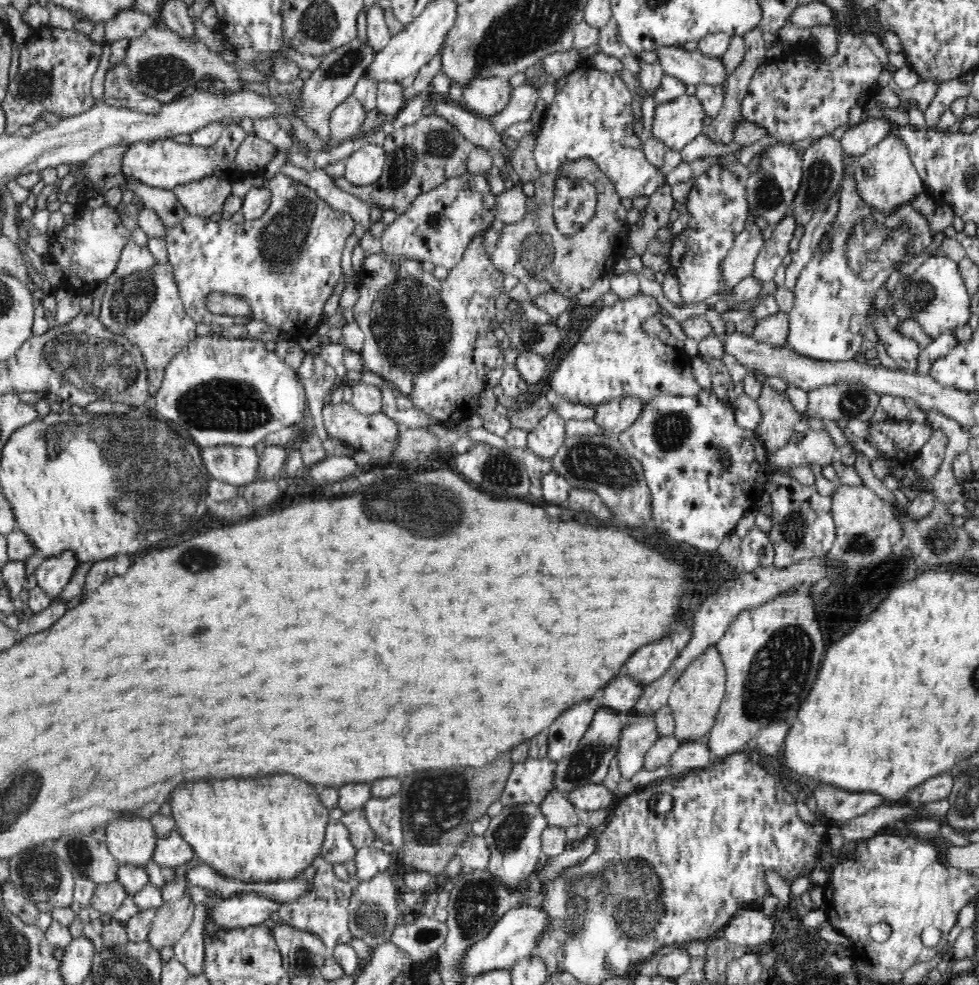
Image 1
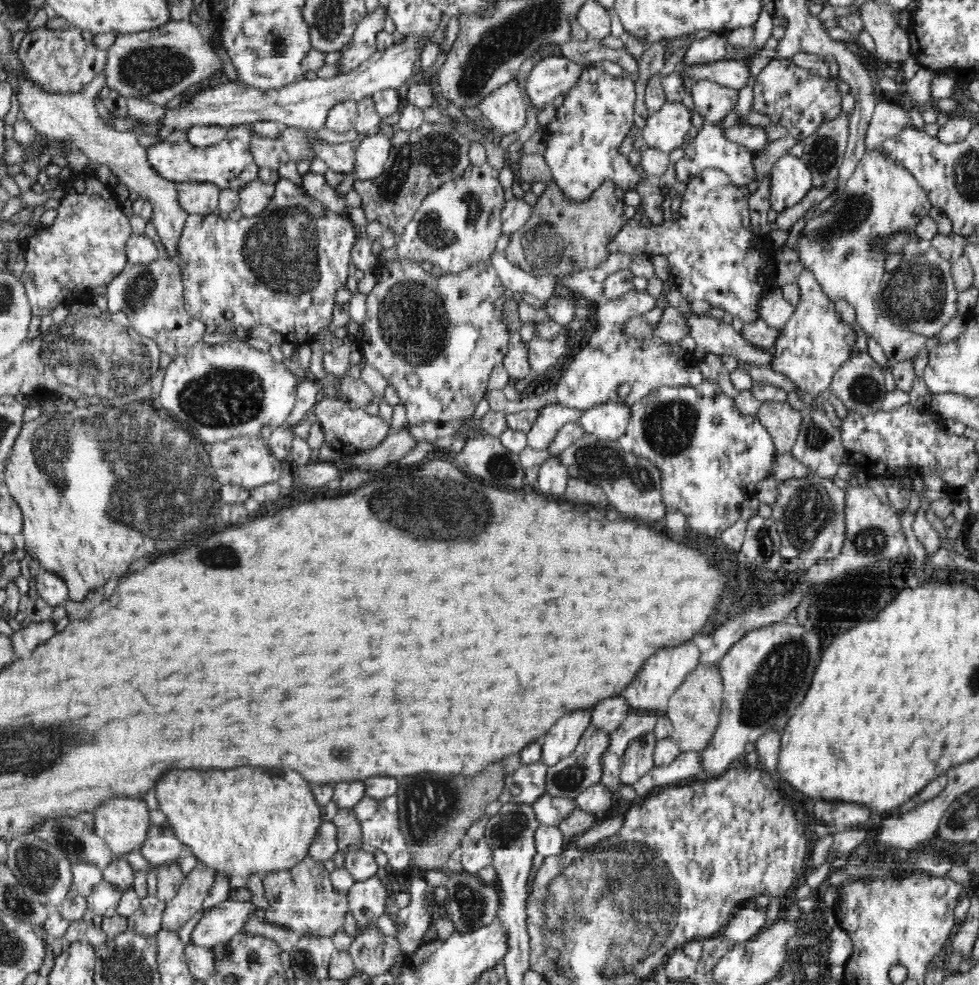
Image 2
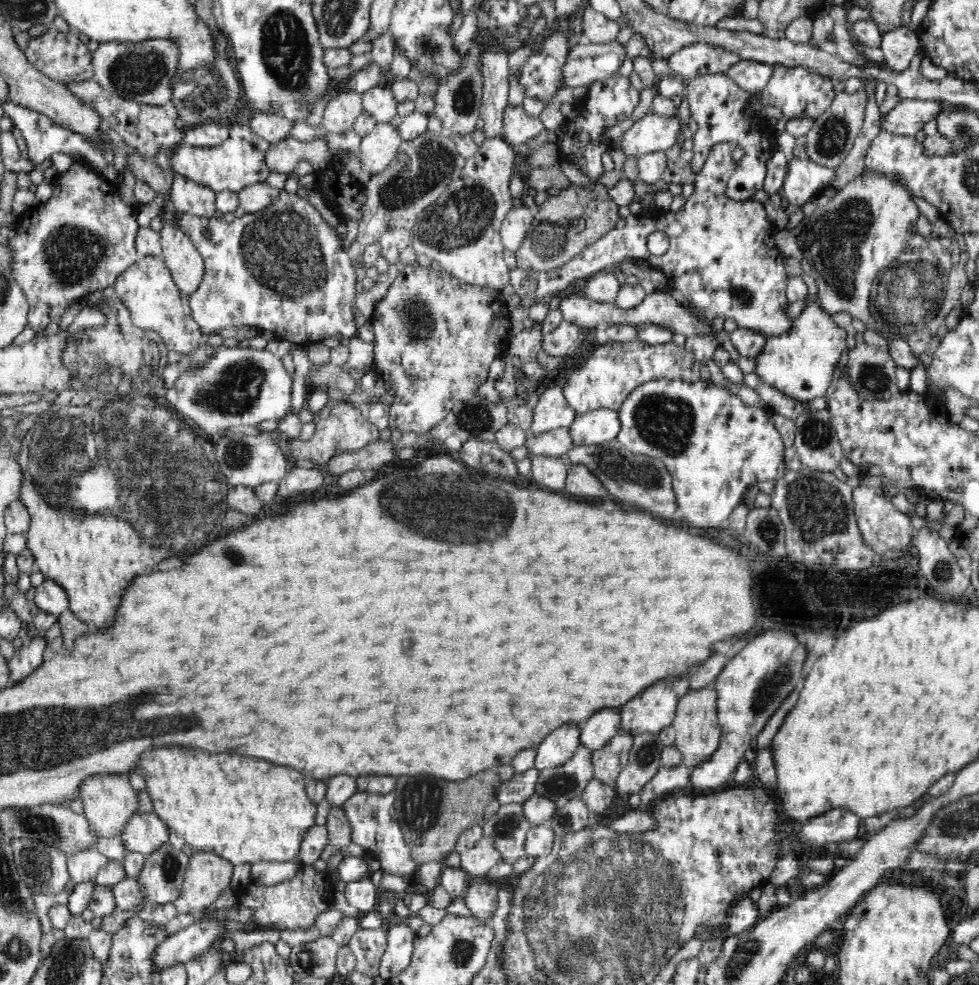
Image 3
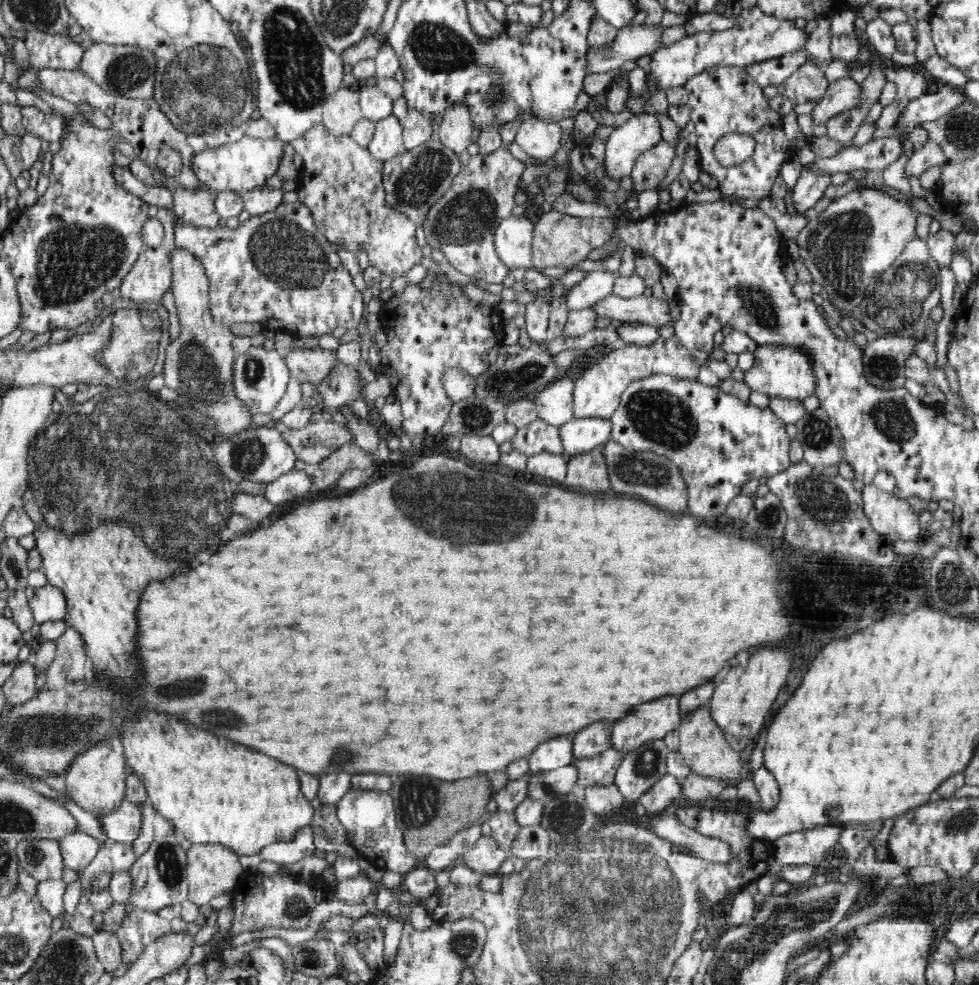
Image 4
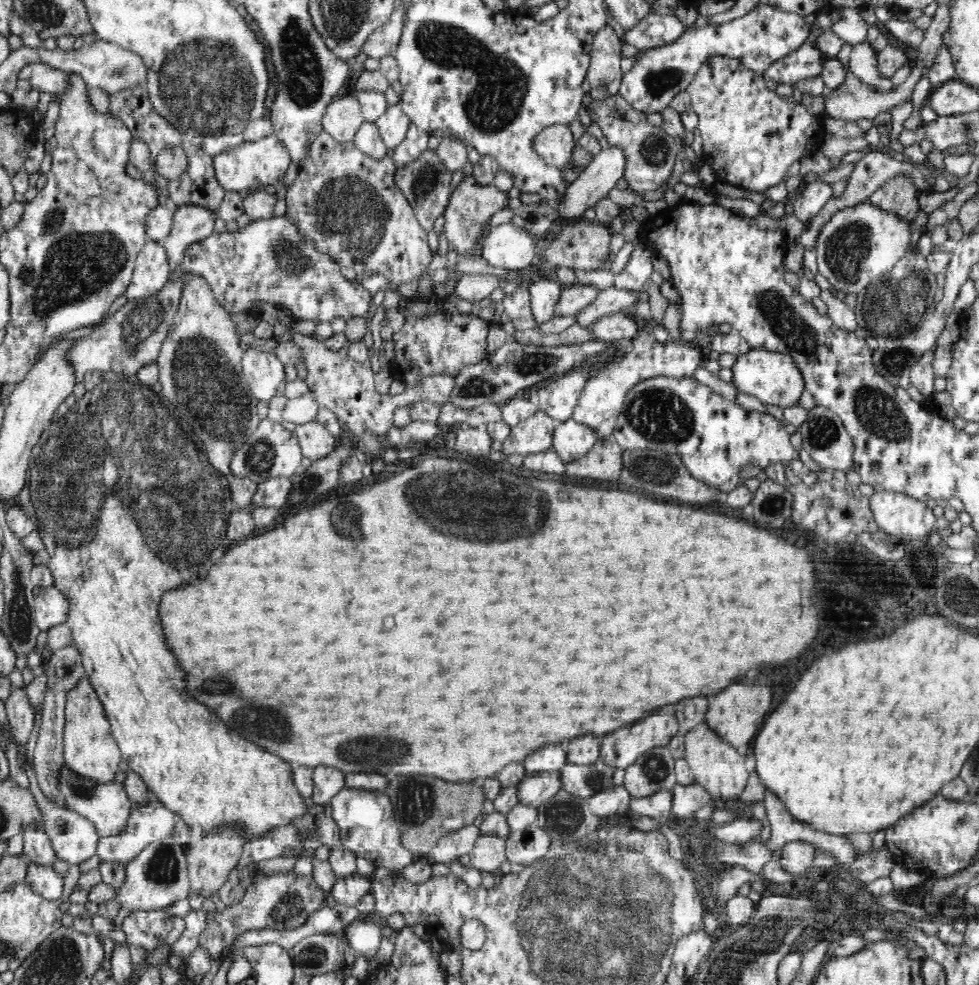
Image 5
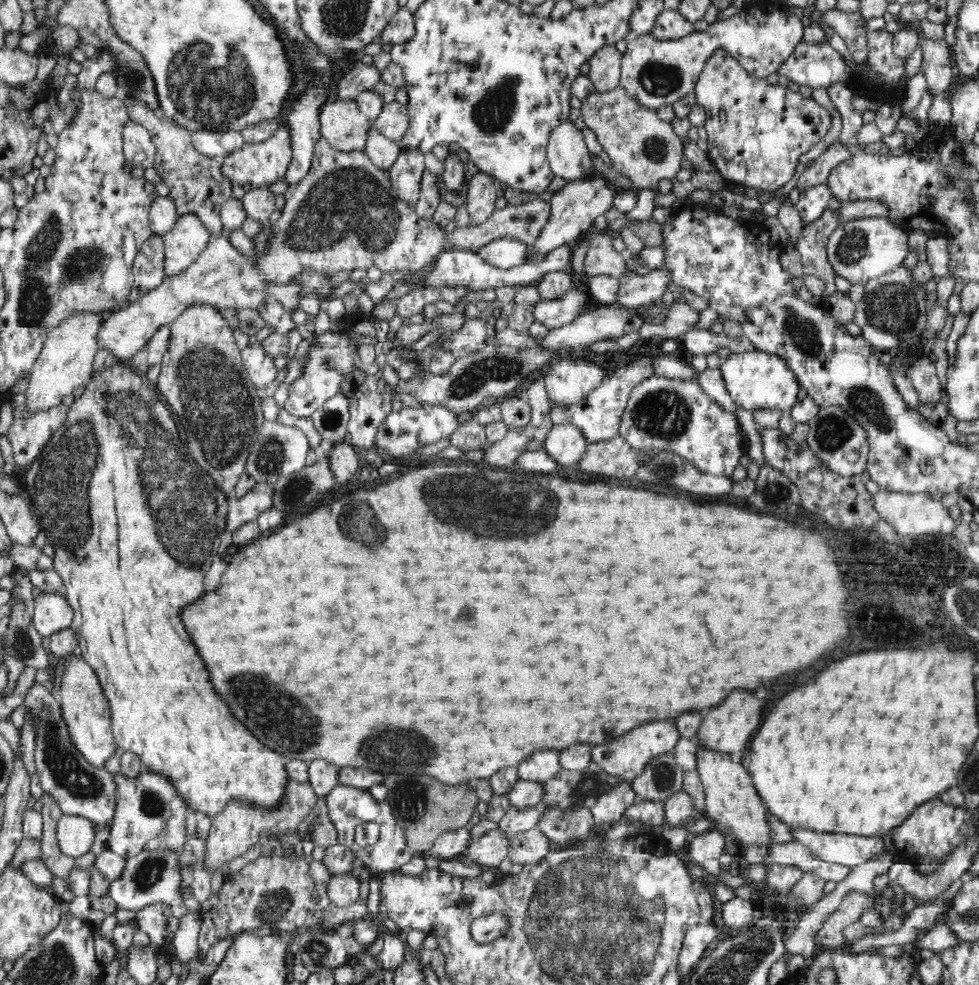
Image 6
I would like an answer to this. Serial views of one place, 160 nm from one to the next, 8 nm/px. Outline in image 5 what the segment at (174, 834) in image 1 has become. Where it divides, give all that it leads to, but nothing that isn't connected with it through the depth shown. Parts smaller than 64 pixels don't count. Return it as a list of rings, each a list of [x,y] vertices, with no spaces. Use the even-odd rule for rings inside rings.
[[[64,763],[62,768],[58,770],[58,789],[66,802],[65,807],[92,821],[100,838],[118,836],[118,833],[122,832],[132,806],[122,784],[116,784],[113,781],[101,784],[81,776]]]

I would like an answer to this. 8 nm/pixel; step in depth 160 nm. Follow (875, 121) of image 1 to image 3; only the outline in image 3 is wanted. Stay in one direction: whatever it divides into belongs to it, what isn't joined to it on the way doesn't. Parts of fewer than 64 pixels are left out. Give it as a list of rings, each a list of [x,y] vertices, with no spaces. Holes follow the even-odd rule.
[[[902,99],[885,115],[881,127],[894,134],[915,136],[918,130],[922,130],[923,124],[937,118],[942,110],[940,100]]]

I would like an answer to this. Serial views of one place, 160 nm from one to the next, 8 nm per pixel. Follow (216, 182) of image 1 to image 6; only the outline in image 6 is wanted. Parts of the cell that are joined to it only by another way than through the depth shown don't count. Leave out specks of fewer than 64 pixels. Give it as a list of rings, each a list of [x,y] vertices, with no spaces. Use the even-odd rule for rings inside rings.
[[[194,214],[178,217],[174,228],[163,235],[166,278],[185,272],[207,248],[209,238],[210,233]]]

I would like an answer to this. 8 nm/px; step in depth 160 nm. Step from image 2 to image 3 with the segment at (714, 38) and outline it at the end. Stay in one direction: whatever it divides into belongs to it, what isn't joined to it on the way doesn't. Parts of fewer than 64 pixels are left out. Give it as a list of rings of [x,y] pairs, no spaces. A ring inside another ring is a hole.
[[[692,43],[666,57],[672,74],[682,81],[700,75],[725,72],[733,64],[742,61],[742,55],[729,49],[708,43]]]

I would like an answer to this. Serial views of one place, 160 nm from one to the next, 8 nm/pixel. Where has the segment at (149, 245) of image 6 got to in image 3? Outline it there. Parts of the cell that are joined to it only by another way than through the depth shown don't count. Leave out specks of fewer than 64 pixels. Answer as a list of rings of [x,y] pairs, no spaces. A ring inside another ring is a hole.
[[[162,255],[140,256],[132,267],[118,276],[113,288],[116,291],[115,296],[131,314],[130,324],[158,331],[166,343],[167,351],[180,355],[191,353],[198,344],[205,343],[199,324],[193,319],[190,304],[188,300],[182,299]]]

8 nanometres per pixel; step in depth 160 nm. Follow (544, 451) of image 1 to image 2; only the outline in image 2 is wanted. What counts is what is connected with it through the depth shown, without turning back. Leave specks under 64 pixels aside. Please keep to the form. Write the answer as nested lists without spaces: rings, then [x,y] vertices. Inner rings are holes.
[[[557,400],[546,404],[538,410],[536,420],[527,432],[528,446],[534,450],[547,450],[564,424],[578,422],[579,415],[579,411],[565,407]]]

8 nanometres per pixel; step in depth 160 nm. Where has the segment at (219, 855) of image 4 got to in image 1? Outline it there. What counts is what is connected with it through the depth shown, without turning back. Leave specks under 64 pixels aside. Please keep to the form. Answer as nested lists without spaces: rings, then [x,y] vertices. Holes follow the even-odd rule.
[[[186,888],[178,899],[164,902],[156,910],[148,941],[158,950],[166,946],[174,946],[191,925],[195,908],[196,904],[192,902],[189,888]]]

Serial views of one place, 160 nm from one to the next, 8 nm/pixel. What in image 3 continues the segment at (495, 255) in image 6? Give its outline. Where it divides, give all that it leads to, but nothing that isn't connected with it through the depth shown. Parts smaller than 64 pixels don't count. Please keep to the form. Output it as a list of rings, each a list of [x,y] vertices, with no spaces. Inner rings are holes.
[[[524,205],[512,208],[500,230],[500,241],[504,249],[515,255],[520,251],[530,226],[534,223],[535,214],[531,207]]]

